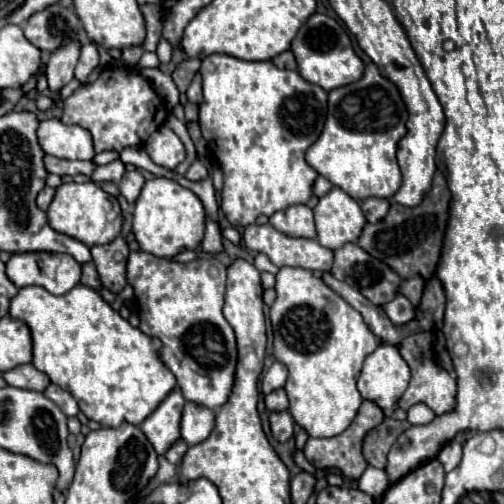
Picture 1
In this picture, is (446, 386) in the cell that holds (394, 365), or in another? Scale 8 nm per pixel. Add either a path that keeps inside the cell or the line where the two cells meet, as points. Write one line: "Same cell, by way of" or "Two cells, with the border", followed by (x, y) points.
Two cells, with the border (397, 346), (400, 355), (402, 355), (404, 361), (408, 363), (411, 369), (410, 384), (402, 398), (398, 401), (397, 407)

